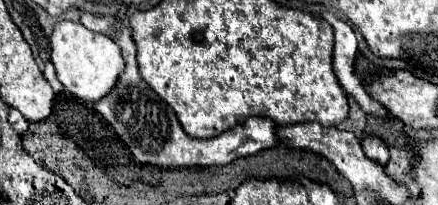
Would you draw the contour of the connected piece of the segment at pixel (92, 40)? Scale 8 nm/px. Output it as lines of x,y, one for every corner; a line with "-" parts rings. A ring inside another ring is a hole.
58,21
52,27
48,41
52,45
50,61
54,63
58,81
64,85
64,89
68,93
72,93
84,101
96,101
102,95
106,95
106,91
110,91
110,87
114,87
118,75
122,73
124,59
120,55
120,47
110,37
106,37
102,33
94,33
94,31
86,29
82,23

